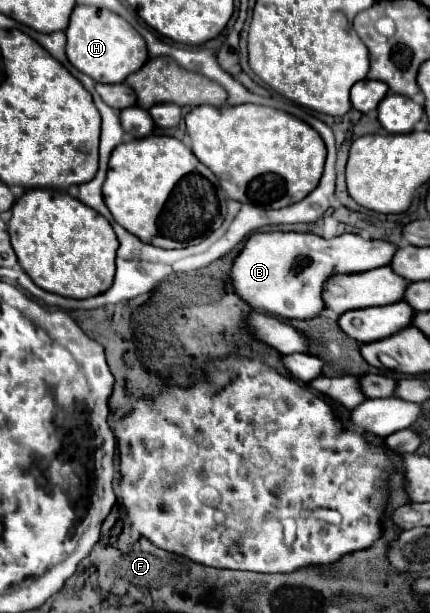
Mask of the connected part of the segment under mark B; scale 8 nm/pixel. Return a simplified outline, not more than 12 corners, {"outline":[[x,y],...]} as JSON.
{"outline":[[254,233],[230,277],[254,309],[310,319],[330,277],[388,265],[360,235]]}

